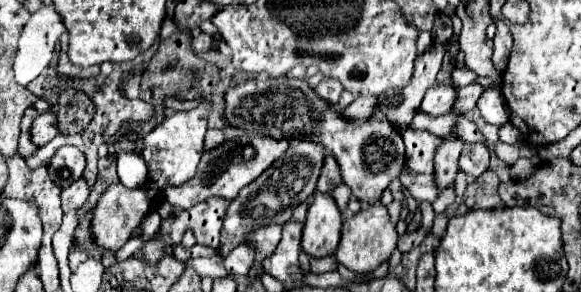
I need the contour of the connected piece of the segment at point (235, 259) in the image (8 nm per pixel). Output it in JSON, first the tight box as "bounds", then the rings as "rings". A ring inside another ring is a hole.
{"bounds":[224,244,254,276],"rings":[[[240,244],[224,258],[224,268],[228,270],[228,274],[234,274],[234,276],[248,274],[252,262],[254,262],[252,248],[246,248],[246,244]]]}

